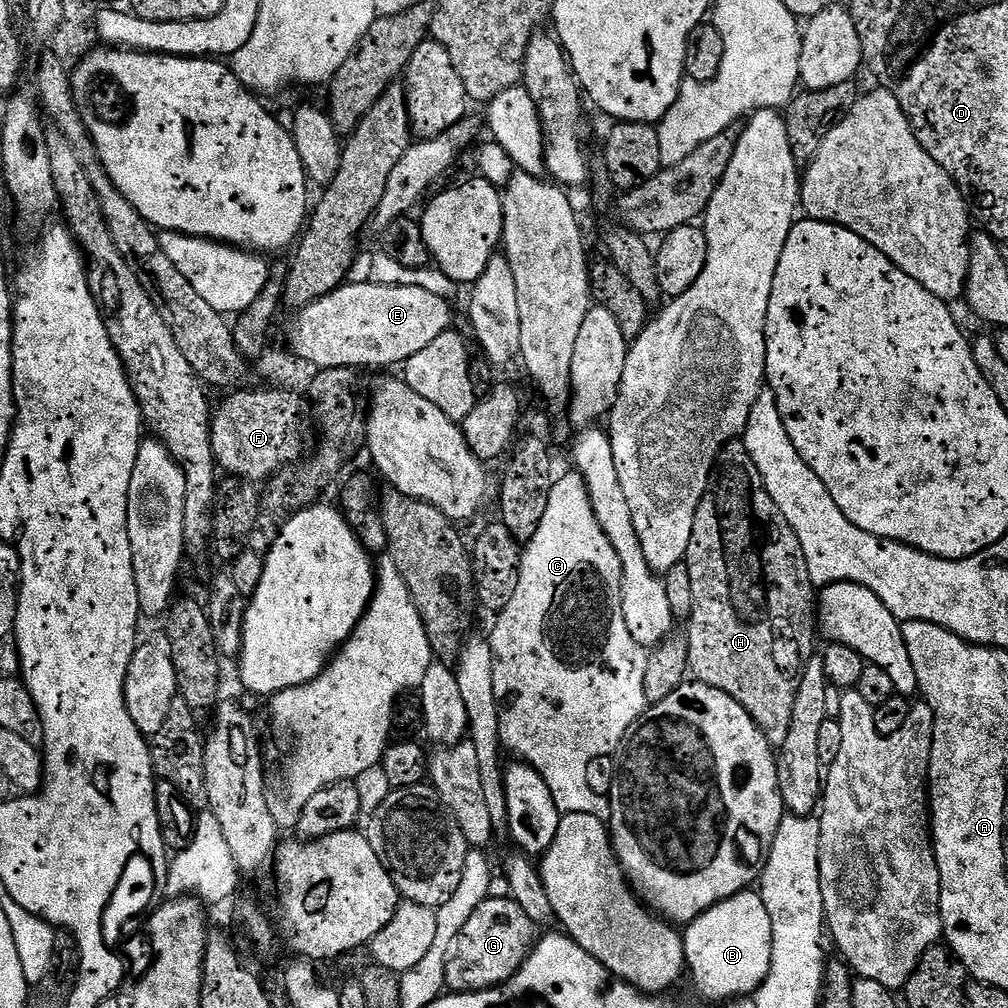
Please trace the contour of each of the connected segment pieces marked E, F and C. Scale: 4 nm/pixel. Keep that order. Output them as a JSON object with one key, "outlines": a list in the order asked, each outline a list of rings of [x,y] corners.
{"outlines":[[[[345,282],[326,294],[321,300],[305,305],[299,309],[296,321],[292,324],[291,351],[300,359],[314,362],[320,369],[324,368],[388,368],[391,364],[403,366],[408,363],[418,350],[426,350],[434,338],[449,331],[452,324],[453,305],[427,290],[416,286],[374,285],[369,282],[352,284]]],[[[236,390],[221,408],[215,409],[212,417],[212,453],[216,456],[217,465],[224,468],[229,477],[237,480],[261,482],[269,476],[275,477],[281,471],[280,464],[292,466],[301,459],[300,447],[308,436],[308,420],[304,417],[303,395],[296,392],[269,390],[270,392],[240,392]]],[[[569,471],[569,476],[564,476],[553,483],[549,494],[549,501],[547,503],[546,514],[543,515],[542,524],[538,526],[537,533],[534,538],[523,549],[520,557],[520,573],[518,574],[518,588],[515,591],[514,598],[511,599],[510,604],[505,609],[500,611],[495,617],[496,625],[492,628],[492,636],[490,635],[490,643],[492,646],[492,657],[494,658],[494,698],[498,702],[498,710],[500,711],[500,742],[505,749],[508,748],[513,752],[517,761],[530,765],[534,770],[538,770],[538,774],[542,774],[542,778],[546,782],[546,786],[550,786],[550,794],[554,798],[554,806],[561,810],[566,810],[570,814],[590,814],[597,815],[598,798],[593,790],[590,790],[589,783],[586,782],[586,768],[594,758],[602,758],[603,756],[612,756],[627,741],[629,732],[636,727],[641,716],[646,711],[646,703],[643,696],[643,682],[645,681],[646,666],[649,658],[649,653],[640,644],[634,642],[634,638],[630,638],[630,630],[626,630],[626,618],[622,610],[622,566],[618,554],[614,550],[614,546],[610,546],[610,538],[606,538],[606,534],[602,530],[602,526],[596,520],[596,515],[592,509],[592,503],[588,497],[588,487],[584,485],[584,478],[579,472]]]]}

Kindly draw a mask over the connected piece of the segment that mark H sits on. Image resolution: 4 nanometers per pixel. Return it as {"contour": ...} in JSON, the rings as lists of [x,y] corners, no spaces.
{"contour":[[[742,442],[727,444],[716,460],[708,489],[698,506],[698,514],[694,514],[694,530],[690,534],[690,546],[684,556],[684,563],[690,570],[690,594],[694,594],[692,617],[686,622],[689,673],[699,683],[714,686],[714,690],[722,690],[722,694],[730,694],[730,698],[734,698],[734,702],[742,705],[750,714],[750,718],[754,718],[762,734],[772,743],[773,749],[779,750],[782,742],[786,742],[786,734],[790,734],[790,714],[794,714],[794,698],[798,698],[800,676],[815,653],[812,651],[816,648],[816,636],[818,637],[818,592],[810,578],[810,570],[806,566],[806,554],[802,554],[802,542],[798,542],[798,534],[794,534],[782,510],[774,506],[774,498],[770,498],[770,494],[764,489],[762,474],[758,474],[758,466],[754,466],[754,458],[750,458]]]}

